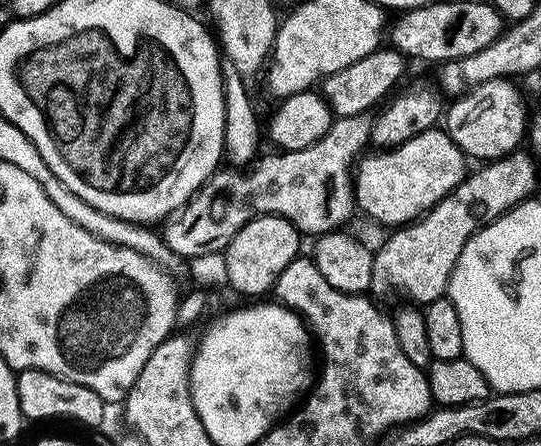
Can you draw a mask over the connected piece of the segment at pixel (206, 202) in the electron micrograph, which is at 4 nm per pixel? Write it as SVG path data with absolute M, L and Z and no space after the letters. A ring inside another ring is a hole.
M363 114L357 117L337 119L333 126L329 128L329 131L323 138L319 140L315 145L307 148L307 150L299 151L289 151L282 153L273 153L277 155L269 155L267 157L262 156L248 171L238 171L235 169L221 169L218 170L216 174L212 176L205 183L204 189L201 190L184 208L182 212L175 215L173 218L168 220L168 223L164 226L163 229L163 238L168 247L180 256L182 259L192 260L200 256L205 256L208 253L223 253L225 250L228 250L231 241L239 235L239 233L250 223L253 219L261 218L265 215L275 215L283 219L288 219L293 225L295 225L297 231L300 231L304 236L309 237L320 237L322 235L328 235L334 233L336 230L344 228L347 224L353 213L357 211L356 206L356 186L355 186L355 168L357 162L360 160L360 157L364 154L363 149L368 148L370 141L373 136L373 120L374 118L370 114Z

